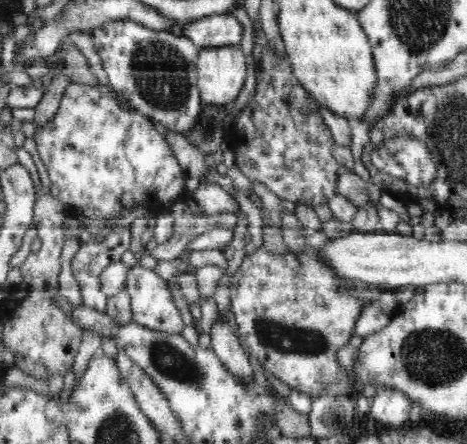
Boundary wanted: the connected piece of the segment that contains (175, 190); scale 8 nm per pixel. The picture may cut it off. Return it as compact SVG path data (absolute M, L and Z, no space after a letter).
M69 84L54 117L44 127L35 126L33 139L50 176L50 193L70 216L110 221L143 206L148 208L151 217L157 217L165 212L161 210L165 203L174 202L184 194L184 169L172 154L164 135L140 112L124 109L116 94L100 84L94 87Z

